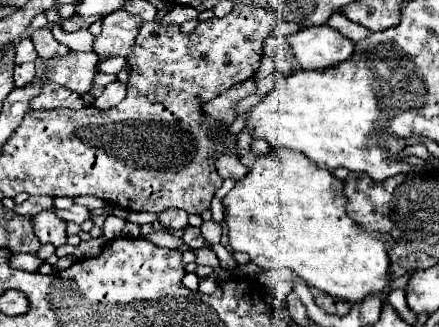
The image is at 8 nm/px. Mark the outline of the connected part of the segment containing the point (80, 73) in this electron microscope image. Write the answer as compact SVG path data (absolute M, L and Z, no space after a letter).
M68 52L64 56L54 56L44 62L44 70L50 82L56 82L80 96L84 96L96 74L96 54L94 52Z

